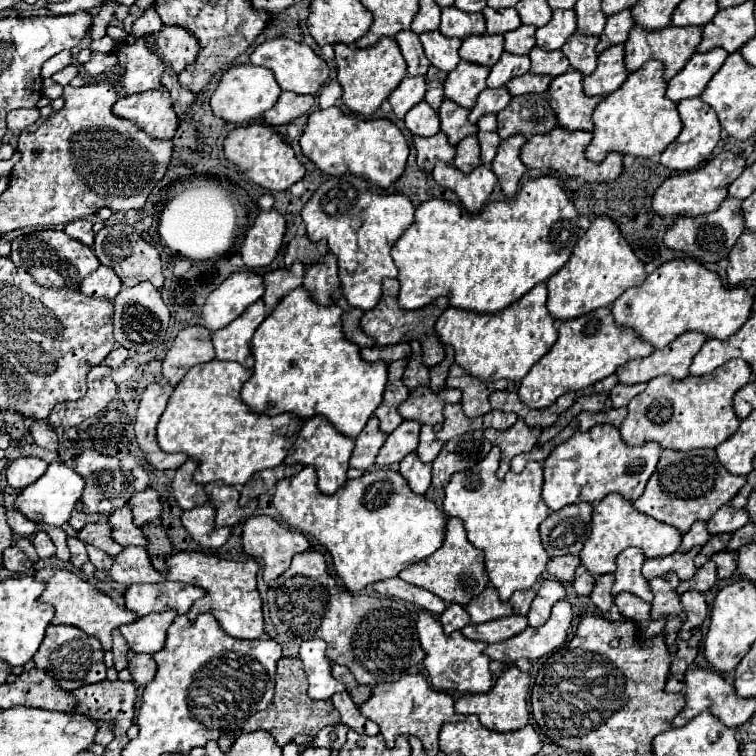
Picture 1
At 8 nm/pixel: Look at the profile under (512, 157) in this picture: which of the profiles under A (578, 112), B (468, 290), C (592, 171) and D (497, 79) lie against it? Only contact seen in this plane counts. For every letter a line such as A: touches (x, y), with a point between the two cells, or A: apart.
A: apart
B: touches (517, 190)
C: touches (520, 156)
D: apart

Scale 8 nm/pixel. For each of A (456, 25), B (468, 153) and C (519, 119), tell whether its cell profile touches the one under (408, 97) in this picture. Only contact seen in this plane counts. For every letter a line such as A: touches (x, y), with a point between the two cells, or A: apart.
A: apart
B: apart
C: apart

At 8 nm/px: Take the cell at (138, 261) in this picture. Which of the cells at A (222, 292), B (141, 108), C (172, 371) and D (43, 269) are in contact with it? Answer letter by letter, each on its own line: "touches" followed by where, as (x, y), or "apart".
A: apart
B: apart
C: apart
D: touches (96, 255)

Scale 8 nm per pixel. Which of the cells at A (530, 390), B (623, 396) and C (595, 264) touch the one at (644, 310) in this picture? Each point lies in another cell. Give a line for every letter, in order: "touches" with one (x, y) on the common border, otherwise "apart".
A: touches (630, 328)
B: apart
C: touches (627, 289)

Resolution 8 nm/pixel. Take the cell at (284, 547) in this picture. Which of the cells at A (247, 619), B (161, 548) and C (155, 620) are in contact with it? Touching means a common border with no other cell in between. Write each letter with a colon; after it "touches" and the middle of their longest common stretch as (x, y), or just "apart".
A: touches (255, 560)
B: apart
C: apart

